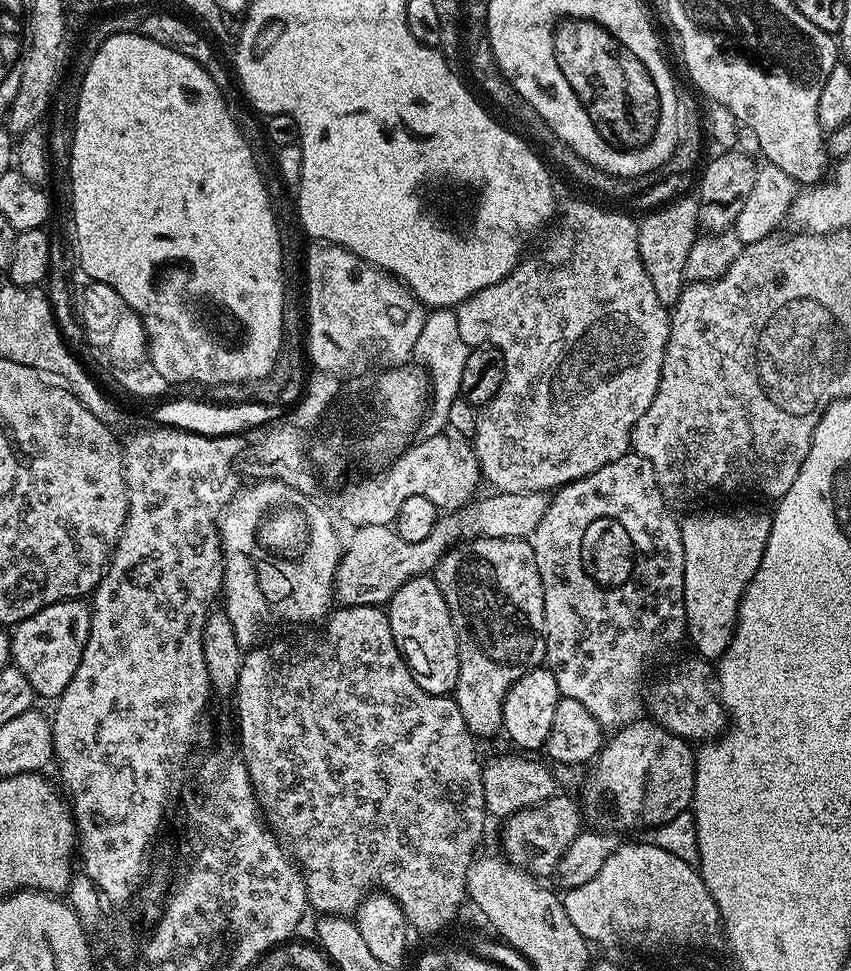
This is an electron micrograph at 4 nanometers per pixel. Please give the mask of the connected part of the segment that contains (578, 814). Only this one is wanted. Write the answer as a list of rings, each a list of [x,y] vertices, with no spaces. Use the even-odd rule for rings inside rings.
[[[563,794],[551,796],[543,804],[523,808],[507,817],[504,824],[503,855],[517,868],[531,872],[537,878],[545,878],[557,871],[560,860],[566,854],[570,842],[578,838],[582,830],[582,810],[575,799]]]

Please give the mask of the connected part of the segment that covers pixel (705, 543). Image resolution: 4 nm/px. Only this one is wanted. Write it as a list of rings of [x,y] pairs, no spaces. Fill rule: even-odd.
[[[748,508],[733,516],[688,516],[680,520],[680,533],[684,547],[684,605],[686,606],[687,643],[696,647],[695,655],[709,662],[719,661],[732,641],[736,614],[746,586],[754,578],[770,538],[771,515]]]

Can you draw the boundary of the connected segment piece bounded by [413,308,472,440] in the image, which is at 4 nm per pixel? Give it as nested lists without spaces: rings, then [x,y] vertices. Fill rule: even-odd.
[[[433,309],[425,317],[413,352],[415,361],[425,370],[430,389],[427,408],[416,424],[419,439],[441,436],[448,428],[450,407],[459,399],[463,367],[466,366],[471,349],[471,345],[464,342],[462,334],[458,333],[457,316],[453,309]]]

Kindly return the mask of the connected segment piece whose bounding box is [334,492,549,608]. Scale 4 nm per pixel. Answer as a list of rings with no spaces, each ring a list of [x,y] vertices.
[[[496,492],[491,495],[481,495],[459,510],[448,510],[437,515],[434,530],[422,538],[422,542],[406,542],[395,527],[387,524],[355,529],[349,540],[347,537],[340,554],[340,564],[336,567],[335,599],[345,608],[387,605],[405,582],[415,576],[431,573],[437,562],[457,544],[478,538],[519,540],[531,537],[548,509],[549,497],[543,492]]]

